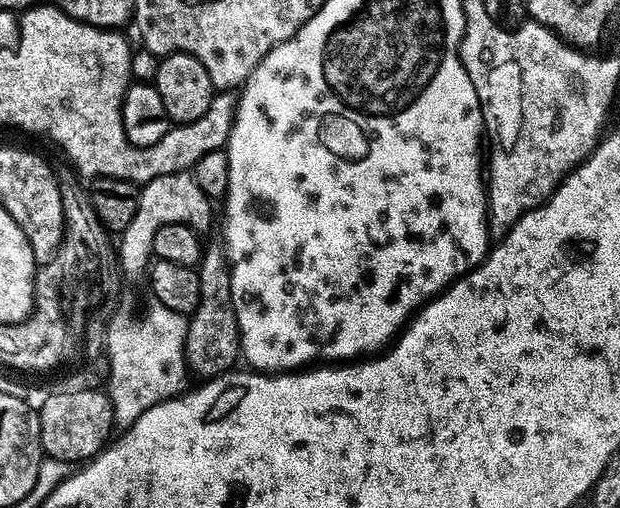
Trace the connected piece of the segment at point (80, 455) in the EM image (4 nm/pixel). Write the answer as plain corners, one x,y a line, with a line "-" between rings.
67,387
62,391
54,391
48,397
43,397
41,403
43,403
43,406
38,406
37,409
39,415
39,438
43,444
43,452
46,454
46,456
57,459
58,461
66,461
68,463
74,463
74,461
79,461
75,463
86,463
90,461
92,457
102,453
108,442
112,440
113,432
111,433
111,429
114,430
116,428
115,408
113,407
110,396
108,396
104,390
102,393
102,391
99,389
68,389

